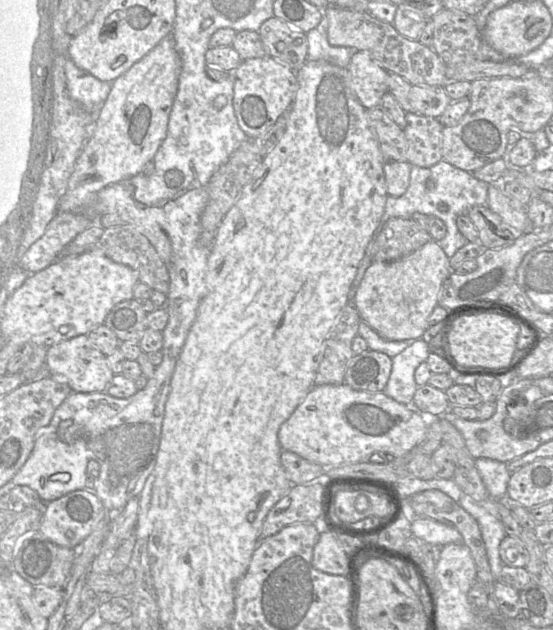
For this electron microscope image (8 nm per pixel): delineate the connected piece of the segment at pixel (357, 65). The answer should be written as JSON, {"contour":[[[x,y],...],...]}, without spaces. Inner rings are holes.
{"contour":[[[357,51],[346,67],[350,75],[350,85],[355,96],[365,109],[378,108],[382,96],[388,92],[387,79],[389,72],[385,70],[367,51]]]}

